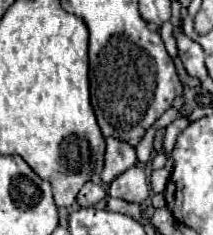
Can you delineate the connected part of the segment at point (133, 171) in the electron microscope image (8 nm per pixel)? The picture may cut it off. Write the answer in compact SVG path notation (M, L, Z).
M132 166L130 170L122 172L118 178L114 178L108 190L108 196L136 204L142 204L148 198L148 194L150 194L150 184L142 166Z

